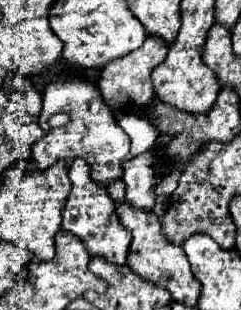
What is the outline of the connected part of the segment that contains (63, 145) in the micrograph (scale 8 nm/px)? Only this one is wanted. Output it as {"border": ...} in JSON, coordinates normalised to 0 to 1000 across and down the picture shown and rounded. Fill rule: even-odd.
{"border":[[[245,252],[237,265],[195,271],[162,406],[195,432],[137,465],[137,523],[154,523],[154,548],[195,548],[228,523],[295,535],[311,510],[344,510],[378,535],[378,581],[427,606],[510,568],[502,529],[535,490],[535,439],[494,413],[461,355],[419,329],[419,297],[369,265],[328,252]],[[237,361],[270,361],[295,387],[253,413],[212,413],[203,374]]]}

